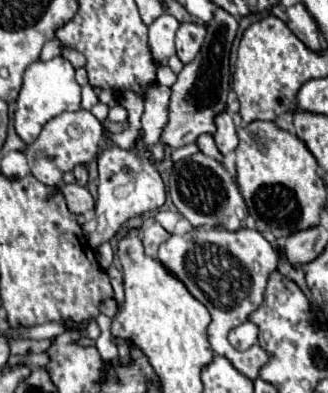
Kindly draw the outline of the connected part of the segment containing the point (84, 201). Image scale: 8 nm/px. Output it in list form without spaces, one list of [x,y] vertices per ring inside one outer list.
[[[61,183],[59,189],[65,195],[65,201],[67,201],[67,207],[71,209],[71,213],[79,215],[79,213],[87,213],[87,211],[91,211],[95,207],[95,201],[93,201],[91,193],[87,191],[87,187]]]

